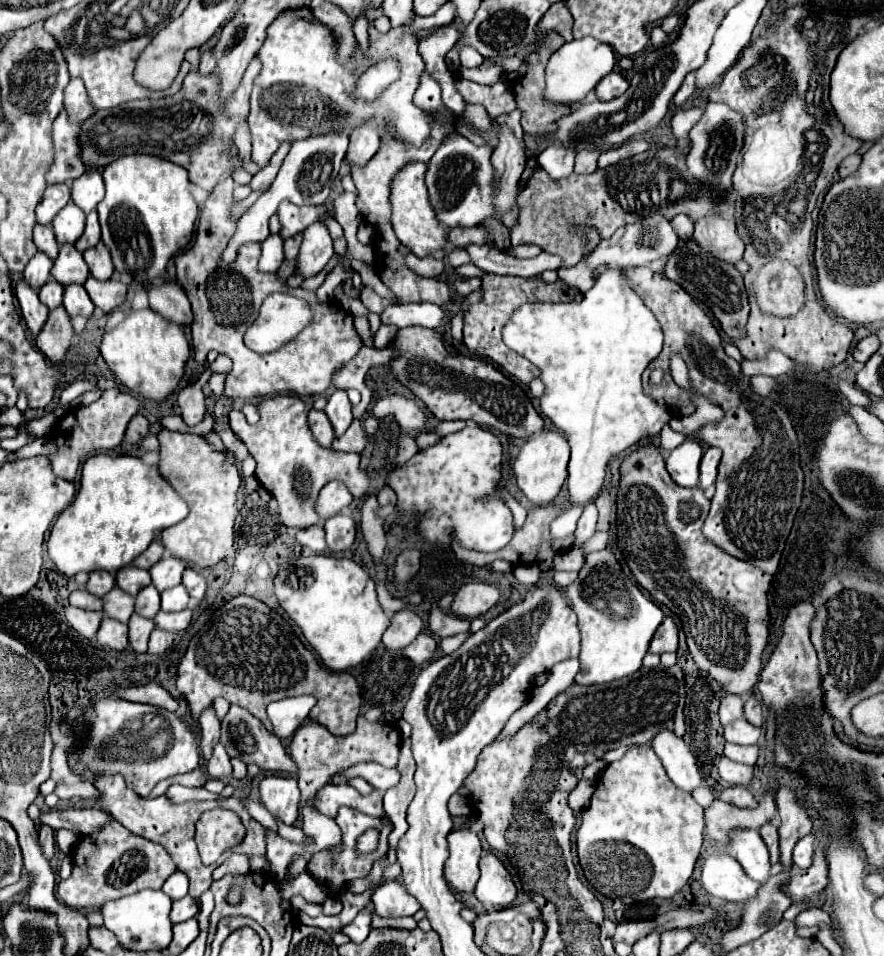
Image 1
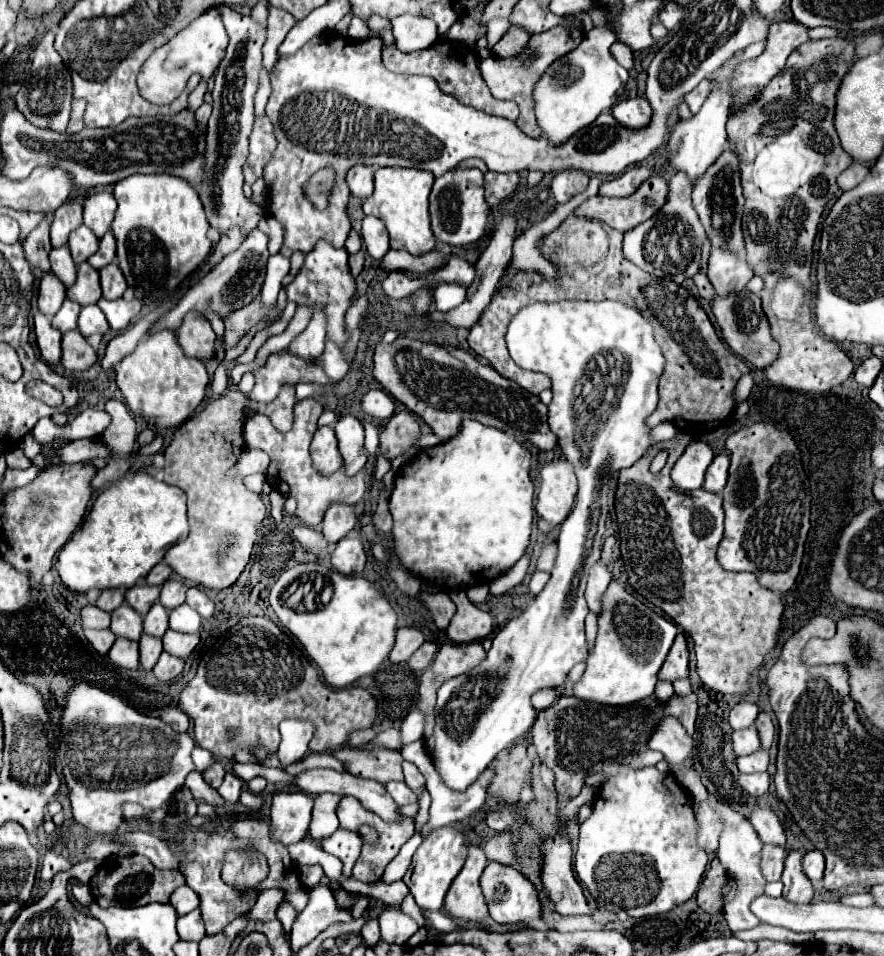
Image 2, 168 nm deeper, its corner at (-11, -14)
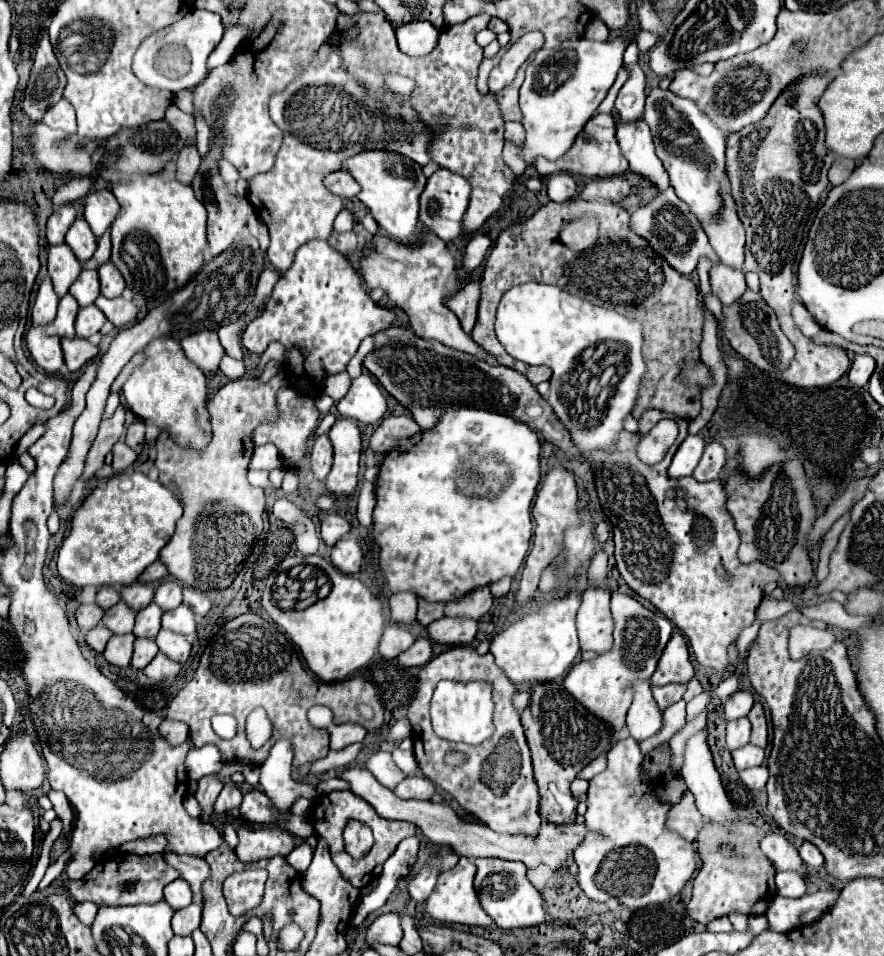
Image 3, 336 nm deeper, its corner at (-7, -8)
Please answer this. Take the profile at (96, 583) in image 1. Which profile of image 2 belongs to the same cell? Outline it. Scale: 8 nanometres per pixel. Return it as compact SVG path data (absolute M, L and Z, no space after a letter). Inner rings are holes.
M108 588L108 590L102 590L100 598L96 600L96 606L104 612L112 612L122 602L124 602L124 588Z

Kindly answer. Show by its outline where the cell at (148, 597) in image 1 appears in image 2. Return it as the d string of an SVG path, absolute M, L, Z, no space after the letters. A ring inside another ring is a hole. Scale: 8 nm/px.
M154 604L150 612L144 616L144 632L156 638L162 638L168 630L168 610L162 604Z

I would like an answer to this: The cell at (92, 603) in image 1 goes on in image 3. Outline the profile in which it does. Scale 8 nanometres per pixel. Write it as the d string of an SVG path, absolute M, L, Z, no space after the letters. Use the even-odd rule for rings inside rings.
M82 604L78 610L76 610L76 622L80 626L80 630L90 630L94 628L100 620L102 620L102 614L104 610L96 604Z

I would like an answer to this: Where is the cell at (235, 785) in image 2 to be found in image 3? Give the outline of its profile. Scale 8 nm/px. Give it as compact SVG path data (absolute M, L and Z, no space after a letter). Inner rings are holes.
M228 782L228 784L224 784L224 788L222 788L222 792L220 792L220 796L218 796L216 804L214 804L214 810L216 810L218 814L222 814L222 812L228 812L228 810L232 810L232 808L238 808L240 802L242 802L242 792L240 792L240 788L238 788L236 784Z

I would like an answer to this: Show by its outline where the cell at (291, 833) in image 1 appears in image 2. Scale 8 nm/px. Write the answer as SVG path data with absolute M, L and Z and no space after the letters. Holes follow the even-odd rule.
M312 864L312 866L302 866L300 868L300 882L306 884L306 888L316 886L322 878L324 878L324 870L322 870L320 864Z

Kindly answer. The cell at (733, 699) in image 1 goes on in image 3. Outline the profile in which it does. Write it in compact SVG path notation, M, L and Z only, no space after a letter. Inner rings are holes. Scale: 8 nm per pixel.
M738 690L734 692L726 704L724 704L724 714L726 714L726 720L736 720L736 718L742 718L742 716L748 716L750 708L754 704L754 696L746 690Z

